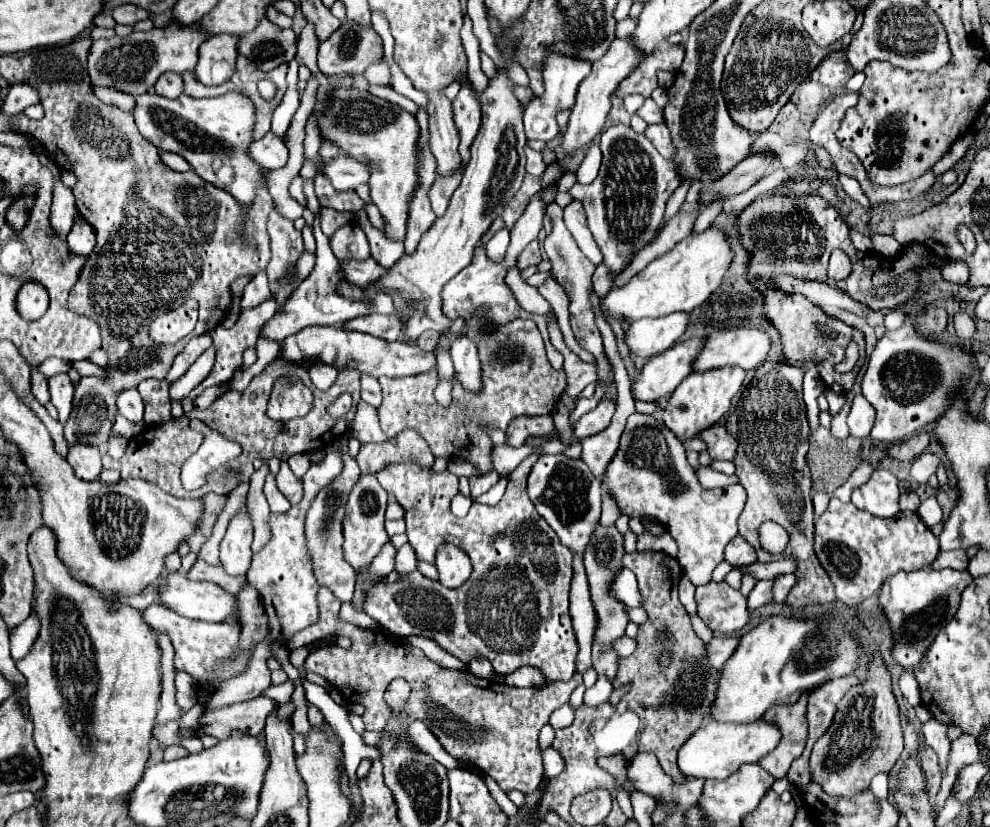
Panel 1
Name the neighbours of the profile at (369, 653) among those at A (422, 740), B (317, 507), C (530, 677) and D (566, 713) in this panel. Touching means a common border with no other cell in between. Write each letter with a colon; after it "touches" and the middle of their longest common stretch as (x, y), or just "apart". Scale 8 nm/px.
A: touches (436, 738)
B: touches (332, 593)
C: touches (525, 687)
D: touches (555, 709)

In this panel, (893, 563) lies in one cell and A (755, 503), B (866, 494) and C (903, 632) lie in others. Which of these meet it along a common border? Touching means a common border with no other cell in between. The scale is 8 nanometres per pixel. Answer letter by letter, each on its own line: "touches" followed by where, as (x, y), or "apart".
A: touches (820, 563)
B: touches (872, 514)
C: touches (900, 571)

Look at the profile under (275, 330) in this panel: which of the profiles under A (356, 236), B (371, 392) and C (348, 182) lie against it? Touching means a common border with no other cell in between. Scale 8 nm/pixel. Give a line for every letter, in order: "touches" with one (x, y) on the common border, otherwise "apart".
A: touches (332, 251)
B: apart
C: apart

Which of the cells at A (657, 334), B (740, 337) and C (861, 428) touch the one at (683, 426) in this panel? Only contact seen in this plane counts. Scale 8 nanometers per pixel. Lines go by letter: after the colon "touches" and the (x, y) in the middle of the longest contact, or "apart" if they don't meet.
A: apart
B: touches (720, 366)
C: apart

